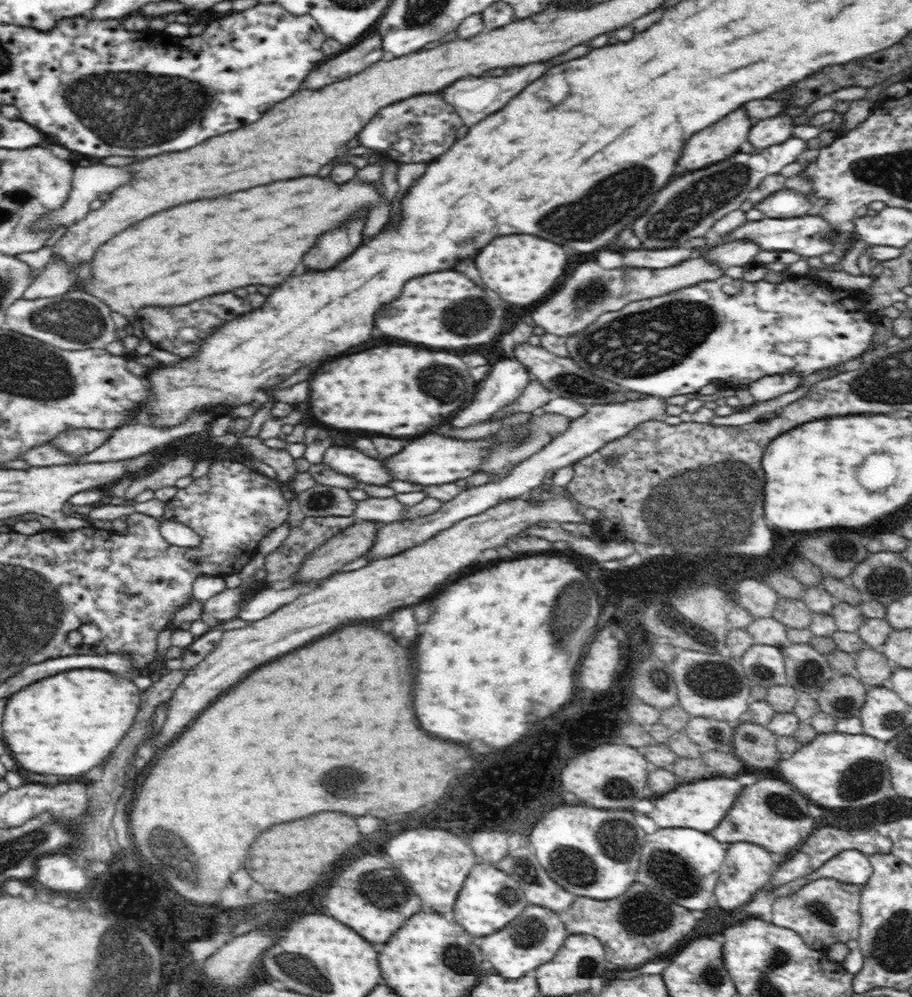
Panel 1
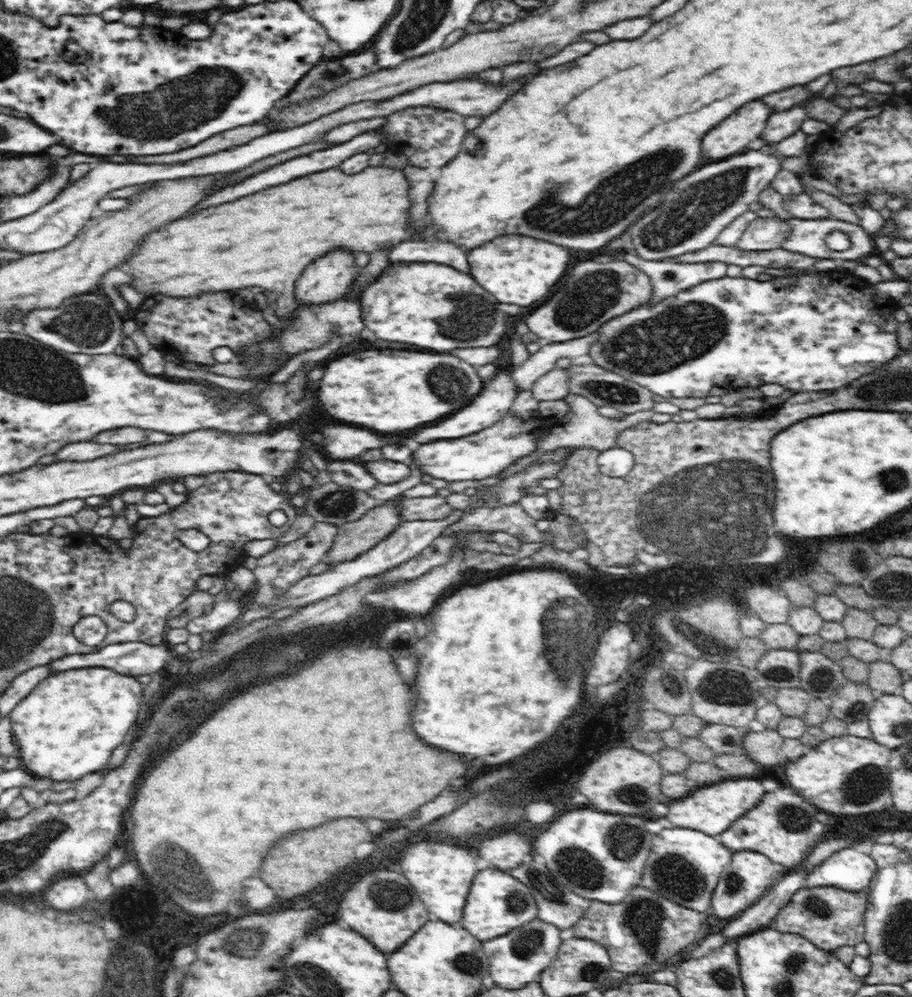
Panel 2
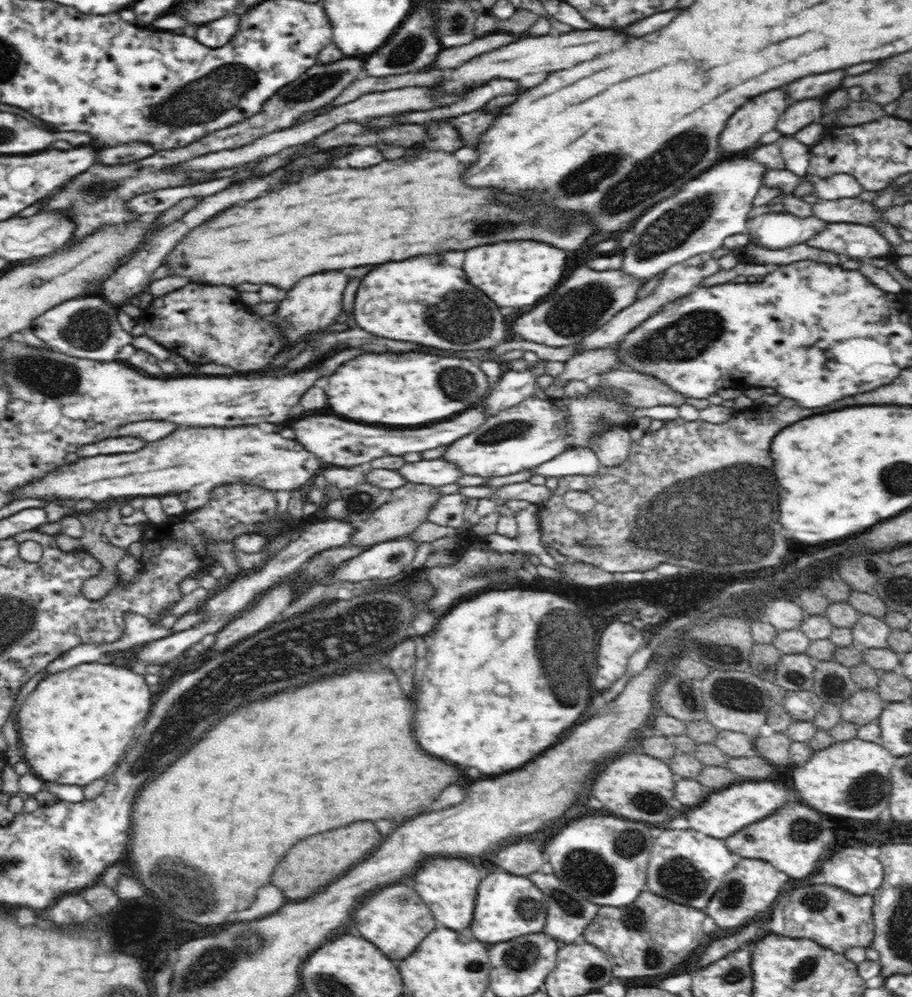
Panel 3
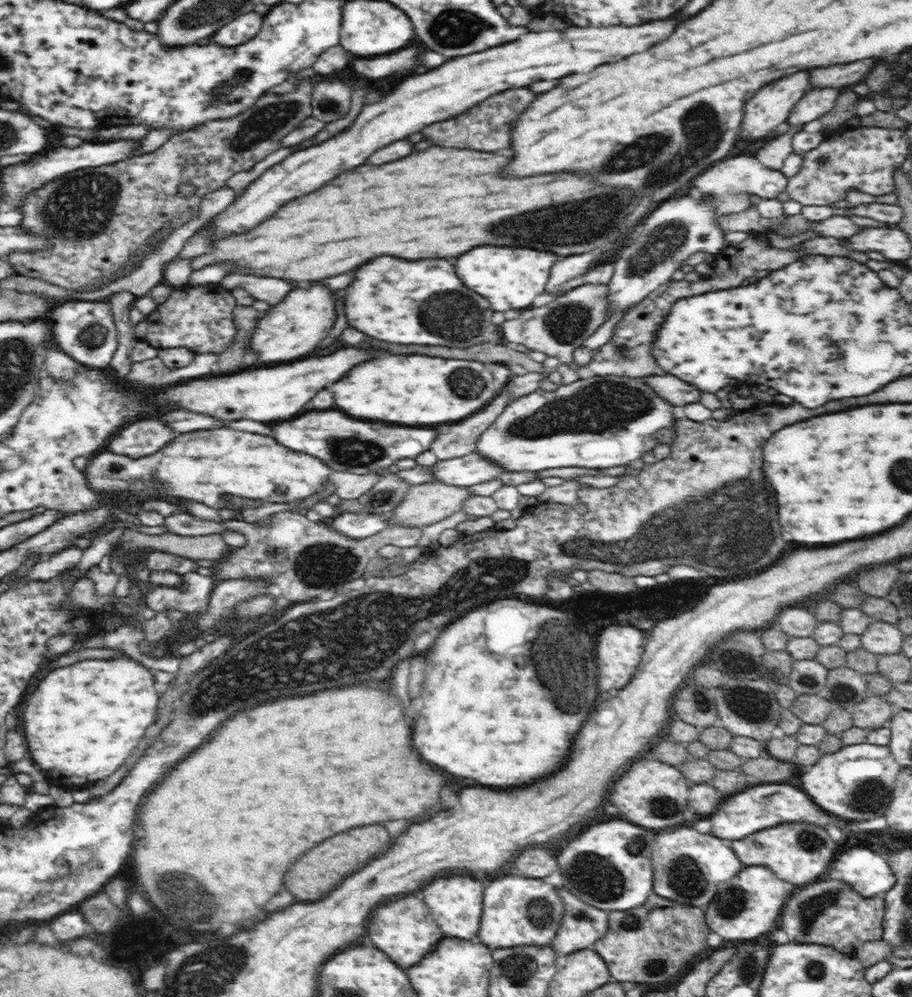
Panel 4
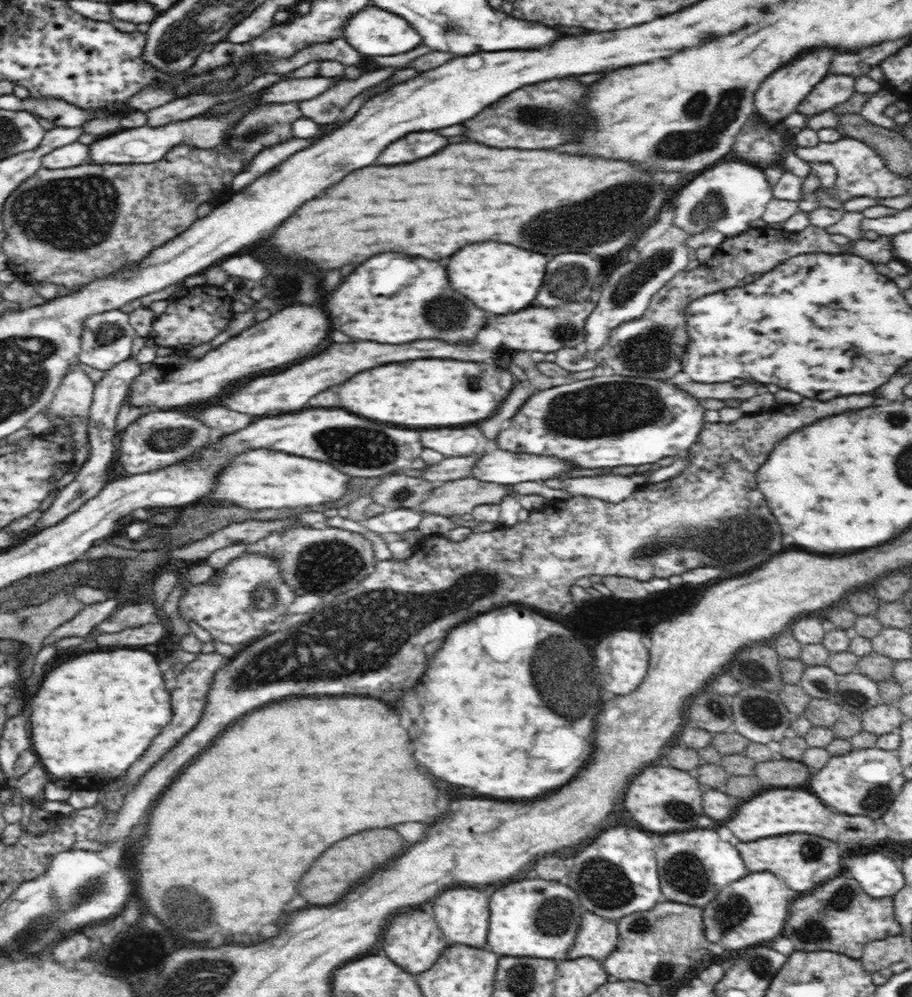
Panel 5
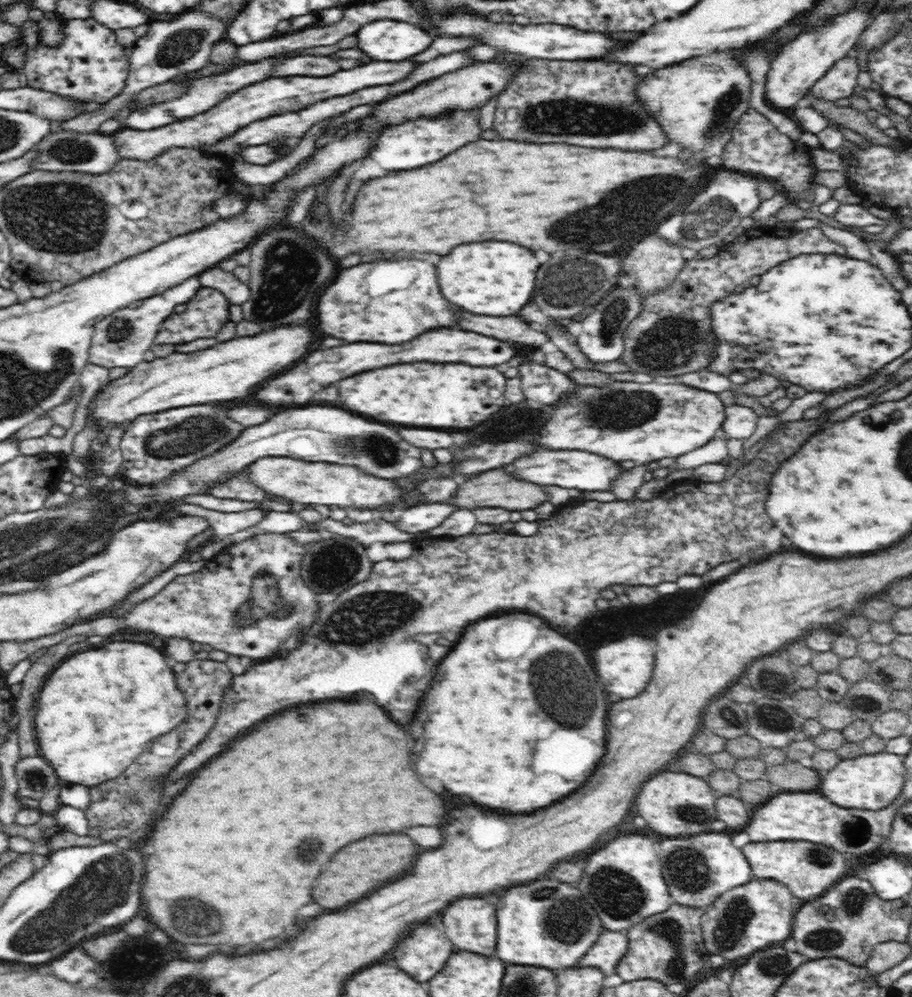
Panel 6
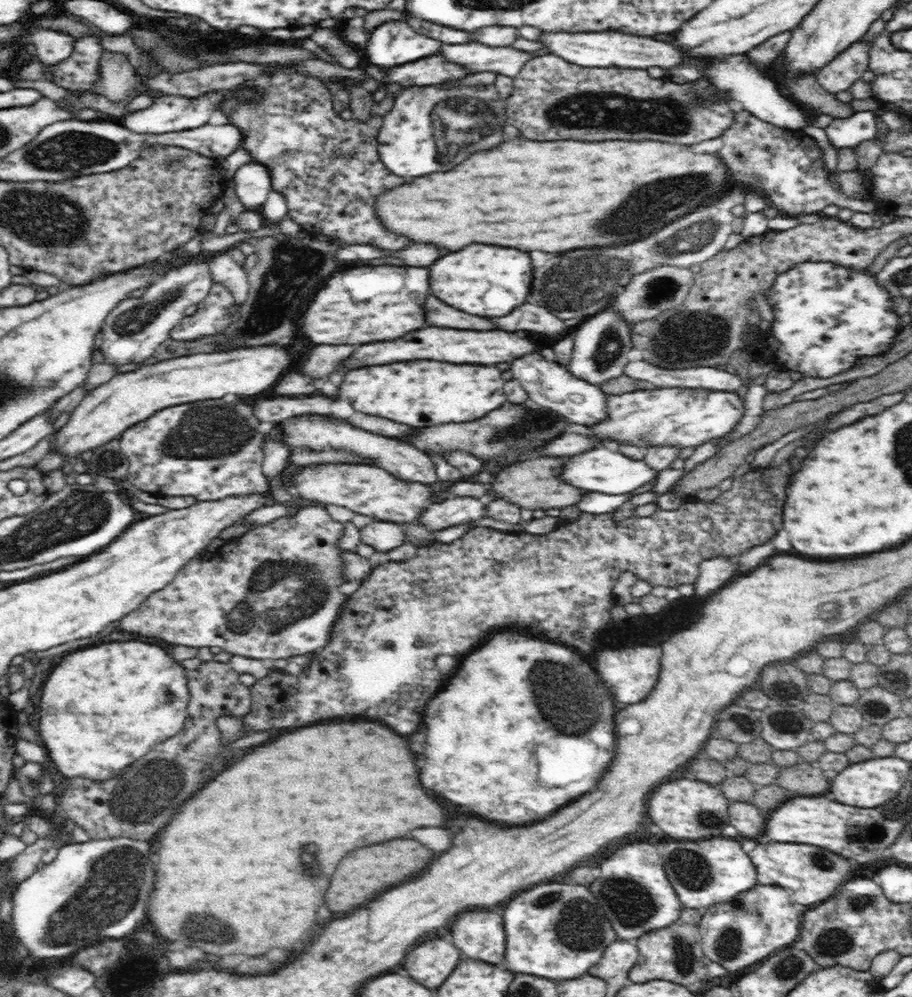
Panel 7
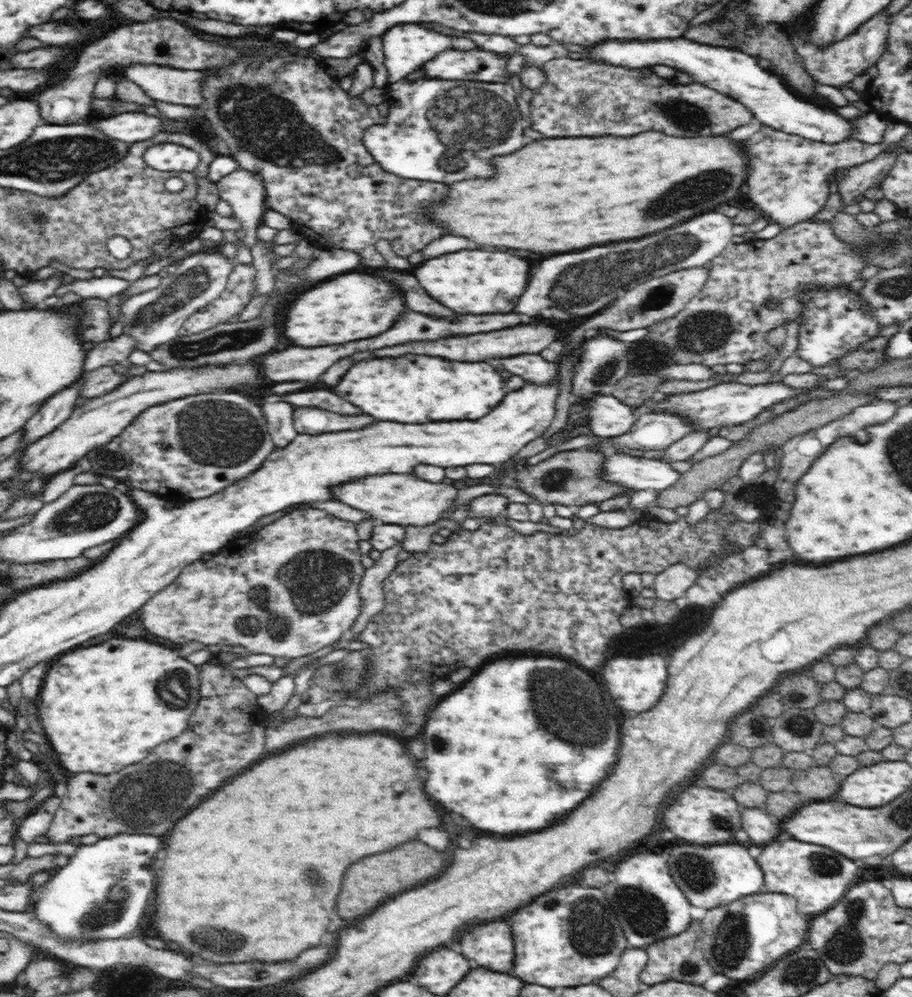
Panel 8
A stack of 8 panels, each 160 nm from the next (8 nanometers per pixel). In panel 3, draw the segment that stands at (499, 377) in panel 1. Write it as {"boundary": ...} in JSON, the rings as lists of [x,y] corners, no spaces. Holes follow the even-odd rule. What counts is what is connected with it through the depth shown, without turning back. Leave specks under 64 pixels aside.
{"boundary":[[[485,401],[472,406],[460,416],[448,420],[448,422],[438,422],[428,428],[418,428],[418,430],[384,430],[384,428],[374,428],[374,426],[364,426],[348,420],[340,420],[334,416],[314,416],[314,418],[304,418],[292,424],[296,432],[296,440],[304,444],[306,450],[314,452],[322,462],[334,464],[334,467],[348,468],[351,466],[364,465],[364,462],[371,462],[380,456],[402,456],[408,452],[424,452],[439,446],[448,446],[460,437],[474,432],[481,424],[488,420]]]}

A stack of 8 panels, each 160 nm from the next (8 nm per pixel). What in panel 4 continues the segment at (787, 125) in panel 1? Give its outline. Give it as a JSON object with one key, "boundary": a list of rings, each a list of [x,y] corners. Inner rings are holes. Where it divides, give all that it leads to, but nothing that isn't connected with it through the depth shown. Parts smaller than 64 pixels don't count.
{"boundary":[[[816,88],[810,90],[800,104],[796,104],[794,112],[788,116],[786,123],[792,127],[801,128],[806,122],[819,119],[822,115],[832,110],[836,97],[841,92],[838,88]]]}

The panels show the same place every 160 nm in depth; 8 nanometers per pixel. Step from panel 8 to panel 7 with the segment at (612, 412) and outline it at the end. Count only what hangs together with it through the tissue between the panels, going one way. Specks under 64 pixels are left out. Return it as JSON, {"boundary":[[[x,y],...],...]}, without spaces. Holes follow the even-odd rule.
{"boundary":[[[528,354],[512,362],[512,372],[516,376],[524,374],[524,390],[528,396],[544,408],[553,410],[568,422],[594,424],[606,418],[606,394],[598,385],[576,378],[568,368],[560,367],[554,361],[544,360],[540,354]]]}

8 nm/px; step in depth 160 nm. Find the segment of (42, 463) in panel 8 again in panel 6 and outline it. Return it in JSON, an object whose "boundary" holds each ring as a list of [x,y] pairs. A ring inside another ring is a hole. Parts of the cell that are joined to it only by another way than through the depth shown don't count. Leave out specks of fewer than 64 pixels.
{"boundary":[[[288,324],[280,328],[272,328],[260,334],[245,335],[244,338],[233,338],[224,344],[216,343],[212,348],[198,350],[192,354],[171,353],[166,357],[156,357],[152,361],[144,361],[131,367],[130,371],[121,378],[112,381],[98,394],[96,402],[92,404],[94,408],[94,418],[96,424],[108,426],[108,424],[124,424],[126,420],[134,420],[140,415],[151,415],[162,410],[180,408],[180,406],[192,406],[192,404],[210,404],[210,402],[222,402],[222,400],[234,400],[234,398],[244,398],[254,390],[258,390],[270,376],[284,372],[292,368],[294,362],[298,362],[306,352],[308,346],[314,338],[314,330],[308,324]]]}

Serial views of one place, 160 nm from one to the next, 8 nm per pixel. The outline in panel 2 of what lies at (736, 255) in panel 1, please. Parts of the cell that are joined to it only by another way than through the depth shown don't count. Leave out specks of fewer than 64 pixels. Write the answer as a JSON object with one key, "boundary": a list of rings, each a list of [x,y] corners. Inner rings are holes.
{"boundary":[[[756,217],[734,244],[740,251],[764,251],[780,249],[780,242],[786,240],[790,227],[784,218]],[[632,256],[630,264],[640,268],[650,277],[654,287],[651,302],[660,302],[670,298],[681,291],[696,287],[706,280],[714,280],[726,276],[729,264],[721,260],[710,262],[679,263],[672,262],[646,262],[646,260]]]}

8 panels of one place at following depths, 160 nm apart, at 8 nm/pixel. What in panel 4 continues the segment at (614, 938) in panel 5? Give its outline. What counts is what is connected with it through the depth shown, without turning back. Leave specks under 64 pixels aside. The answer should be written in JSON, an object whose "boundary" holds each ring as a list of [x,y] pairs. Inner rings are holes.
{"boundary":[[[564,887],[558,889],[564,905],[563,920],[550,946],[562,955],[592,948],[608,930],[608,911],[590,906]]]}

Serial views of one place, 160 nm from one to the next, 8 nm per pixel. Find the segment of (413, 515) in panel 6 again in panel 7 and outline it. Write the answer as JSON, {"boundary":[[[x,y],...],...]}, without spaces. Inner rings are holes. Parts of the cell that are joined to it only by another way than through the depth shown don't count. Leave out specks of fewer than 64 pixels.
{"boundary":[[[452,498],[432,504],[417,521],[428,531],[443,530],[450,526],[478,521],[485,516],[485,506],[486,501],[476,498]]]}

